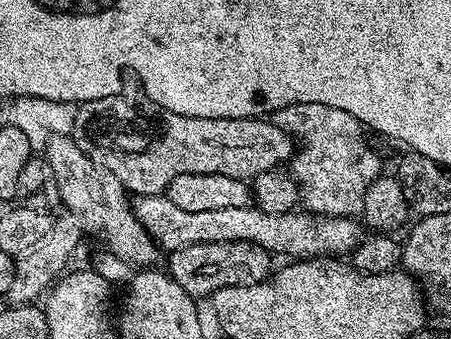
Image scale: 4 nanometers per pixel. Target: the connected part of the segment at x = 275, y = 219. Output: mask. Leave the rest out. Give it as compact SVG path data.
M166 195L136 197L134 212L152 236L152 240L165 251L190 247L194 243L245 241L254 243L273 255L281 253L284 259L336 259L341 255L351 254L366 236L365 230L360 230L361 222L351 217L309 215L304 211L263 213L251 204L244 207L226 207L222 211L182 211L182 207L174 207L174 203L170 203Z

